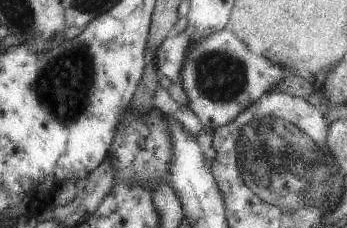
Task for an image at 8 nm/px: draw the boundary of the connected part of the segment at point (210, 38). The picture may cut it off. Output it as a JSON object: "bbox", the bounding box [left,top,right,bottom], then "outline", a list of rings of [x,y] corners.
{"bbox":[180,28,287,129],"outline":[[[222,28],[208,34],[188,46],[181,65],[180,79],[188,96],[187,106],[203,127],[216,129],[225,126],[283,80],[287,69],[274,64],[251,53],[246,44],[229,30]]]}

